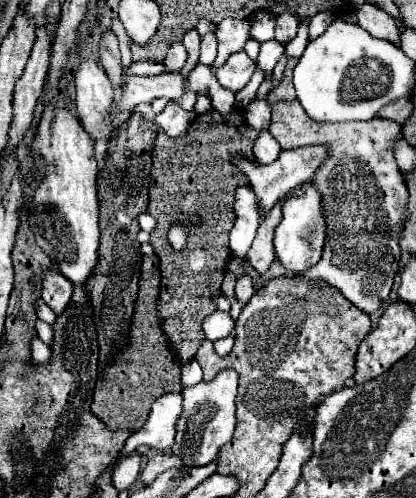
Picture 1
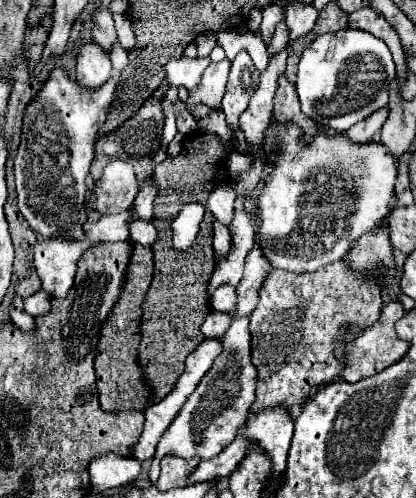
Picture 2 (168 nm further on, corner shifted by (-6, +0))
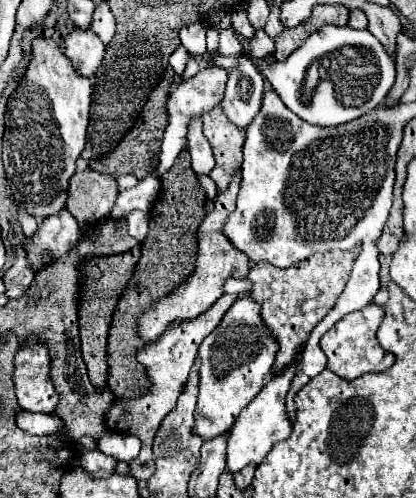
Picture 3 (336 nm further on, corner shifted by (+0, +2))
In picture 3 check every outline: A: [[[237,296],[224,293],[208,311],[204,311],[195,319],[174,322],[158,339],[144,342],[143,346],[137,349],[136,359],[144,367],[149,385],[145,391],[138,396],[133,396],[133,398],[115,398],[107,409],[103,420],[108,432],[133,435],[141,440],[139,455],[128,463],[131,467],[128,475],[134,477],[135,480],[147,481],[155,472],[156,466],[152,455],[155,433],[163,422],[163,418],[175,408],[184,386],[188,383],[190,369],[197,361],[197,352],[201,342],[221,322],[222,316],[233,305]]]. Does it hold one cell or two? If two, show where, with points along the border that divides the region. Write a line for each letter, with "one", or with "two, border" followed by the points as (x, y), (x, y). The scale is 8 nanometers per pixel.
A: one

